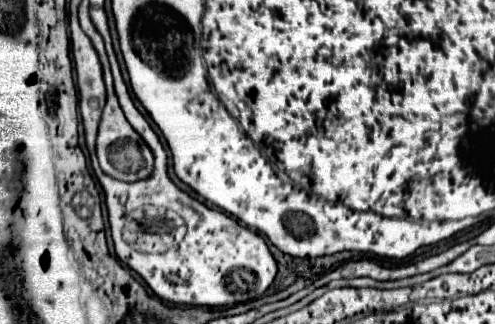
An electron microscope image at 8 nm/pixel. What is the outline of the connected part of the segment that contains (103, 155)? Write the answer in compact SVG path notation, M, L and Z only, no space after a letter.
M106 52L98 54L102 68L104 68L104 82L106 82L106 92L108 92L108 100L106 106L102 110L102 118L100 118L100 128L98 128L98 138L96 138L96 150L98 150L98 160L100 160L100 168L122 182L136 182L142 178L148 178L152 172L152 152L150 148L144 144L144 140L138 136L138 132L128 124L128 120L124 118L124 112L118 104L118 98L114 94L114 86L112 86L112 74L110 74L110 64L106 58Z

